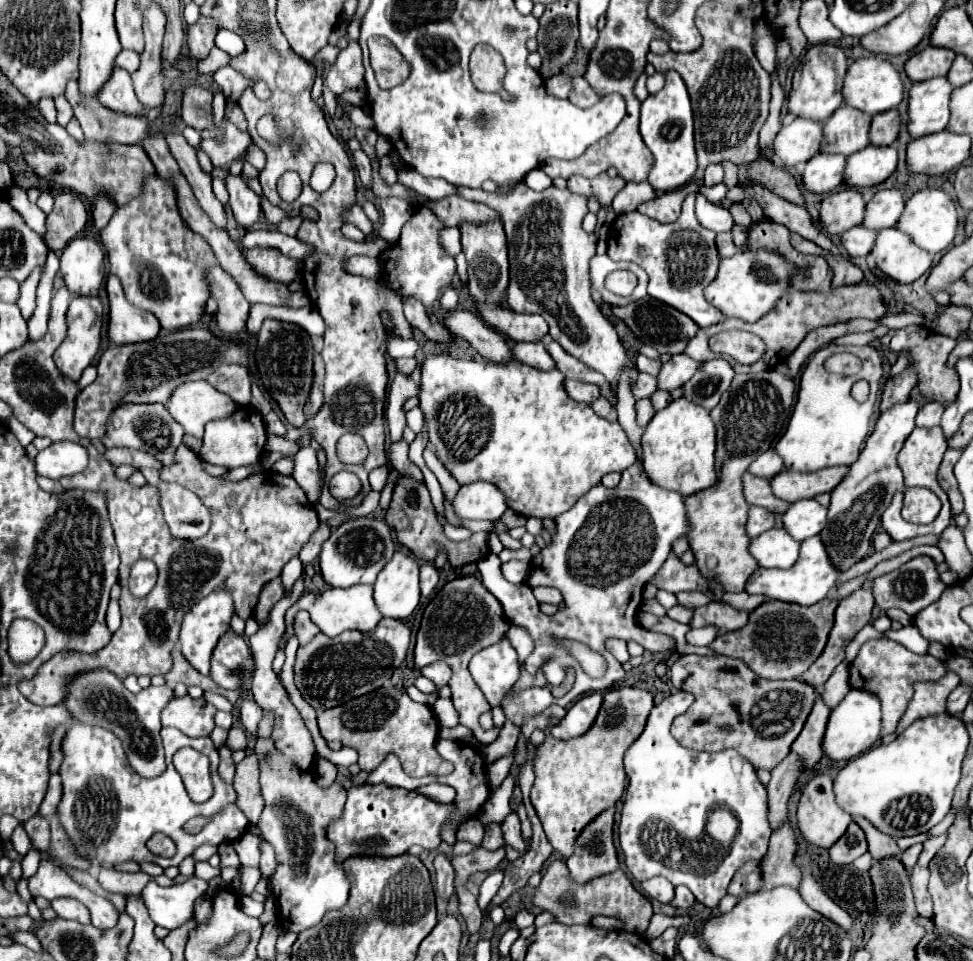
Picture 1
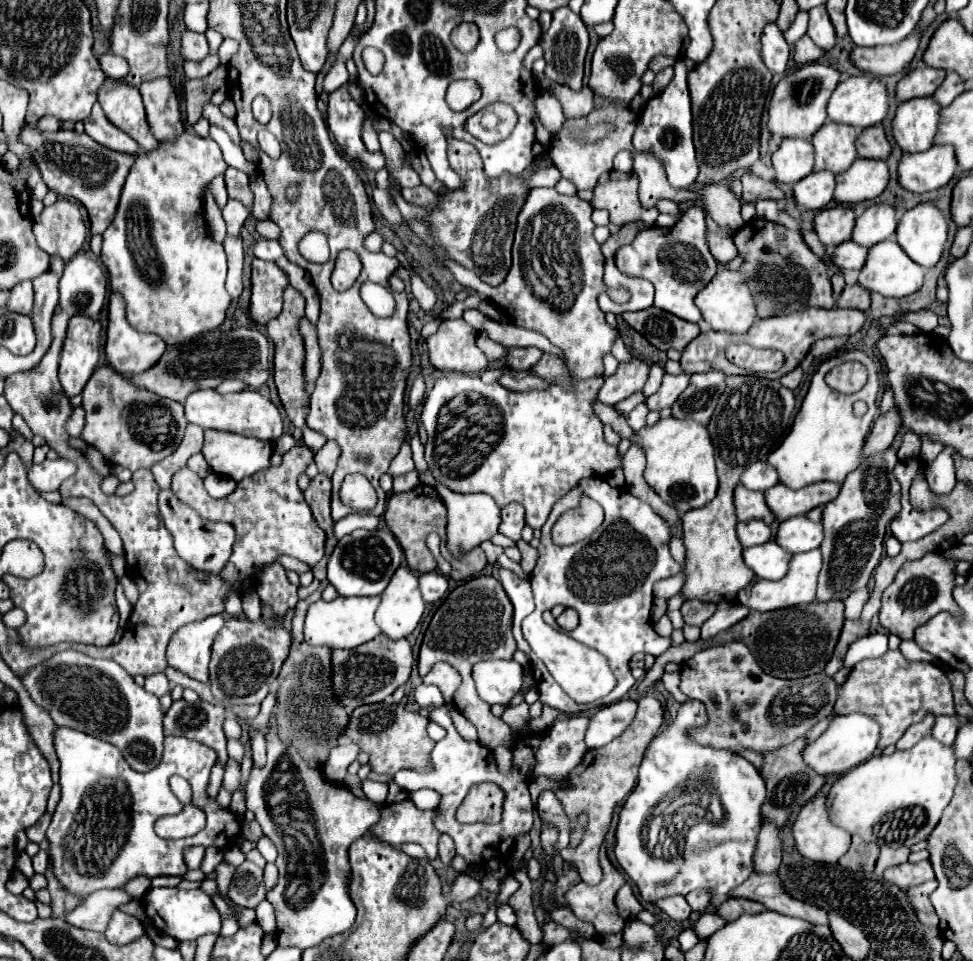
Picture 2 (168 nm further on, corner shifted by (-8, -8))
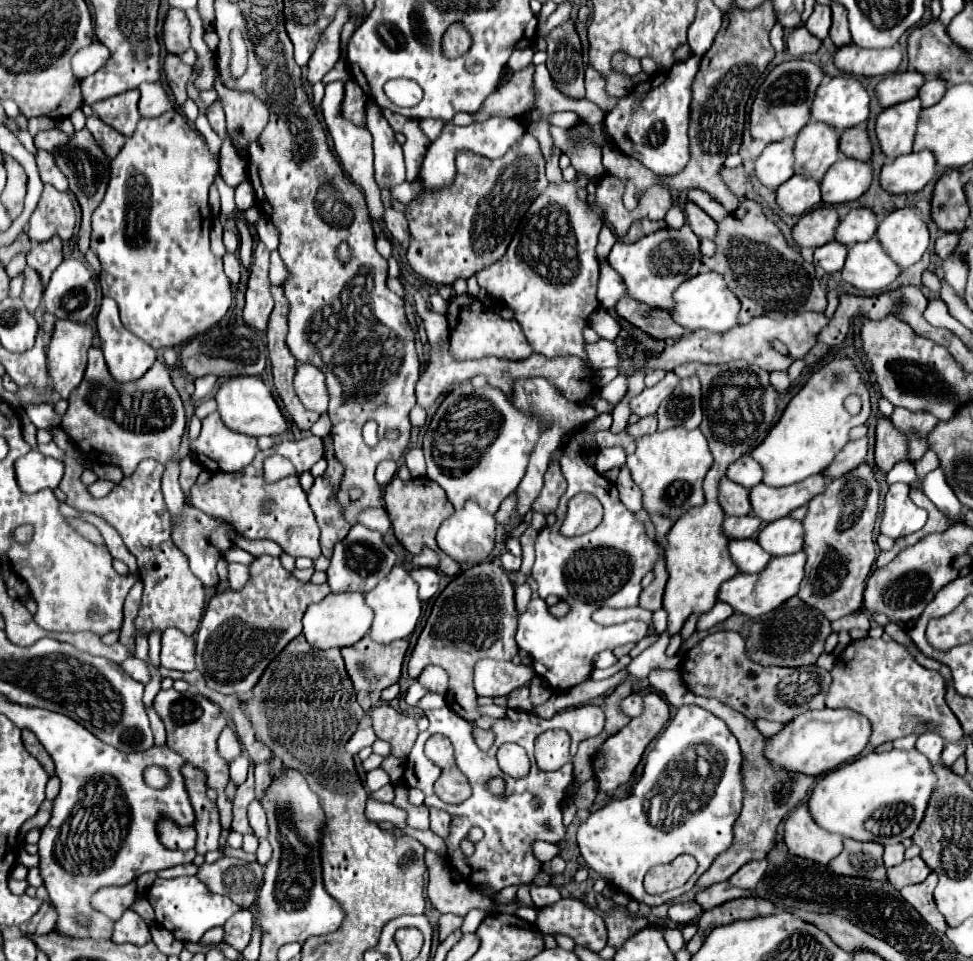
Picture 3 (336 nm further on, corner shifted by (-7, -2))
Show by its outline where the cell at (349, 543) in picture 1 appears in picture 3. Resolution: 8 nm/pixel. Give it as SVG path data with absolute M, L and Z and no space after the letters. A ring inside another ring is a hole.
M355 525L351 527L349 535L335 545L335 553L327 569L327 585L331 587L331 593L343 593L343 591L367 593L391 571L393 565L395 565L395 553L389 549L383 537L377 531L367 529L365 525Z

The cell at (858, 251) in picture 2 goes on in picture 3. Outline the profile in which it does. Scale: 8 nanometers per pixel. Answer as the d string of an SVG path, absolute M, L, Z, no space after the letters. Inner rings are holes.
M831 241L831 243L815 249L813 265L821 267L825 273L837 273L837 271L843 269L845 257L847 257L847 247Z

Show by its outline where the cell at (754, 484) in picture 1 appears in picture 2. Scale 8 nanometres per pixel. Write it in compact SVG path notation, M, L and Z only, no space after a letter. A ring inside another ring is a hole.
M738 485L736 495L734 495L734 505L736 505L736 515L740 521L762 519L768 525L778 521L776 515L766 505L762 491L752 491L752 489L746 489L744 485Z

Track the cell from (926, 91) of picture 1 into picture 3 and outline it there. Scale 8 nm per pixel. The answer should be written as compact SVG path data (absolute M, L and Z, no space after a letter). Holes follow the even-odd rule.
M915 97L899 105L887 107L879 113L875 121L875 133L881 153L885 157L895 159L899 155L911 153L919 111L921 111L921 103Z

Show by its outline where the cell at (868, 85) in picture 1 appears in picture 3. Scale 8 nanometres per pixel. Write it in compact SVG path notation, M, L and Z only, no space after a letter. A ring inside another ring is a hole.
M835 77L835 79L819 85L815 99L811 103L811 117L813 117L813 121L821 121L821 123L825 123L837 131L855 127L859 123L865 123L869 117L869 95L857 79Z

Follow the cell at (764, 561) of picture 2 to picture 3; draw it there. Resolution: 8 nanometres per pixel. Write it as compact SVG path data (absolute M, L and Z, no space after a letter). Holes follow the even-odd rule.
M755 539L729 541L729 557L741 573L759 573L771 561L771 555L767 555L767 551L763 551Z

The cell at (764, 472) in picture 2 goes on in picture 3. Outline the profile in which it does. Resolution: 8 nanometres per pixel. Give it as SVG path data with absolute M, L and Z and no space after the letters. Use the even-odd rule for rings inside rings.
M745 453L741 459L731 463L731 467L727 467L725 477L731 479L733 483L739 483L749 489L749 487L755 487L761 483L763 469L759 467L759 463L755 463L755 459L751 459L751 455Z

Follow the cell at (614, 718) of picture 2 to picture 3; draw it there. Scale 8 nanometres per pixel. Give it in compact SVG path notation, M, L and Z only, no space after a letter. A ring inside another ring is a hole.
M631 693L621 701L621 709L629 715L629 717L637 717L643 713L643 695L641 693Z

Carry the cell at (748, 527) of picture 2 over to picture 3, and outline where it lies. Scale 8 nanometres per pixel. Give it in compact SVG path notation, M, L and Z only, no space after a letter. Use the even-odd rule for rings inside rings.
M745 515L743 519L725 517L725 521L723 521L723 533L729 539L747 539L747 537L753 537L759 527L761 527L761 519L755 517L755 515Z

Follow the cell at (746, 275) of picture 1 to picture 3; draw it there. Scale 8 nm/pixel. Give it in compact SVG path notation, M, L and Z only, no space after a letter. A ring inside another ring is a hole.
M699 273L693 279L687 279L675 289L673 295L673 309L671 309L671 319L675 319L677 325L689 331L697 329L707 329L713 333L723 333L727 329L733 329L737 325L737 313L739 313L739 301L731 291L727 291L727 285L723 283L723 277L719 273Z

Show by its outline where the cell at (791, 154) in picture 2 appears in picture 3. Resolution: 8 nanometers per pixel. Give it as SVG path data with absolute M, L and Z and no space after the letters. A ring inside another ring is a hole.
M785 139L779 143L769 143L763 153L755 161L755 177L761 185L769 189L777 189L783 181L793 177L793 155L791 155L793 139Z

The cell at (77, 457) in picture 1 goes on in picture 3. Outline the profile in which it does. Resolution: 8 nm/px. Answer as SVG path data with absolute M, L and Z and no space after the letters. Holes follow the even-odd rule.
M31 449L15 461L15 479L23 493L37 493L45 487L55 489L63 477L63 463Z

